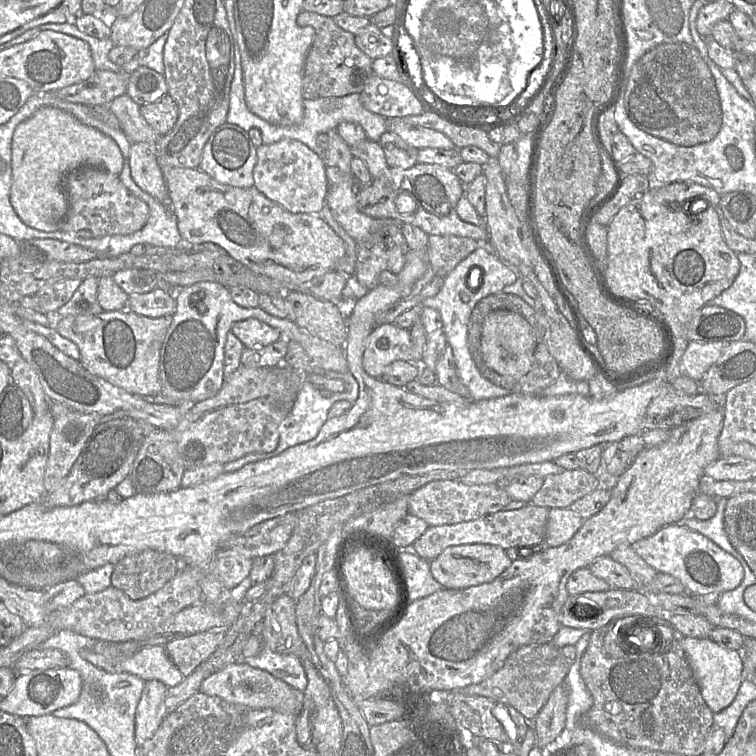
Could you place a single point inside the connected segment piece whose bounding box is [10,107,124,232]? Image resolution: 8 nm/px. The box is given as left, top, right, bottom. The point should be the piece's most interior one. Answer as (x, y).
(50, 143)

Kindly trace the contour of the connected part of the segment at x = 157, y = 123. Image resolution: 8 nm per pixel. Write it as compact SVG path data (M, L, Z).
M166 94L157 101L140 106L144 120L159 135L168 134L178 119L178 106L174 99Z

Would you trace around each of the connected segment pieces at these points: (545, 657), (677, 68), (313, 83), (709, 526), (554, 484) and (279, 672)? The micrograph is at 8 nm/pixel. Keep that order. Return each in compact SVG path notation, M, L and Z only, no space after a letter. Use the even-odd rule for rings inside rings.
M552 641L543 643L543 644L529 644L526 646L522 646L519 649L517 649L515 652L513 652L507 658L503 667L501 669L499 669L496 673L494 673L492 676L487 678L486 680L484 680L480 683L477 683L477 684L471 684L469 686L466 686L466 687L460 689L460 690L455 690L455 691L459 691L465 695L470 695L470 696L486 697L486 698L493 700L496 703L500 702L500 703L508 704L508 705L512 706L513 708L515 708L517 711L519 711L528 721L534 721L536 719L537 715L539 714L539 712L541 711L541 709L543 708L543 706L546 704L547 700L549 699L549 696L554 691L554 689L563 683L563 681L569 671L569 668L570 668L570 665L562 656L561 649L558 648L557 646L555 646L555 644Z
M663 43L632 67L624 96L629 119L645 133L679 146L711 141L722 122L720 99L709 67L694 45Z
M302 10L299 13L297 24L301 27L312 26L315 30L314 41L305 59L304 99L314 100L360 94L374 74L373 60L357 47L355 35L340 28L332 17L309 11Z
M720 497L714 499L716 499L717 510L712 518L702 521L696 519L688 512L679 522L677 522L677 524L684 525L691 530L704 535L739 561L738 558L743 557L731 545L724 529L724 510L726 507L727 498Z
M583 469L563 470L547 476L530 503L545 508L568 508L598 488L597 475Z
M263 646L257 656L242 658L241 661L270 673L298 691L303 692L307 688L307 674L301 659L294 654L276 653Z

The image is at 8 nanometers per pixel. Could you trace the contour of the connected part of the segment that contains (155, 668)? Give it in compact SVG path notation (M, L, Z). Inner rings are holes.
M164 645L141 648L125 659L111 659L93 649L81 650L81 656L98 668L110 673L129 673L144 681L159 680L168 688L180 684L184 676L168 655Z

